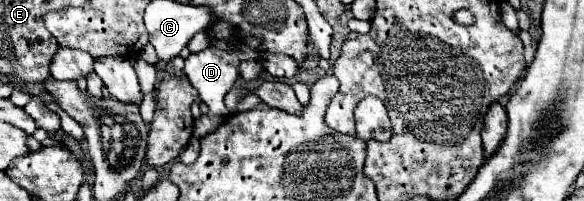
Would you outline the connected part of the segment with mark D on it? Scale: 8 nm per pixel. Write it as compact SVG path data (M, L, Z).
M209 46L209 48L201 50L201 52L191 54L185 60L183 70L185 70L189 82L197 88L201 100L209 106L209 116L211 118L199 118L199 120L195 120L195 126L193 126L193 136L203 138L205 134L209 134L211 130L217 128L217 120L223 120L225 116L229 116L229 110L223 104L223 98L233 88L233 84L235 84L235 80L239 76L239 58L237 58L237 54L233 50L219 50L215 46Z

